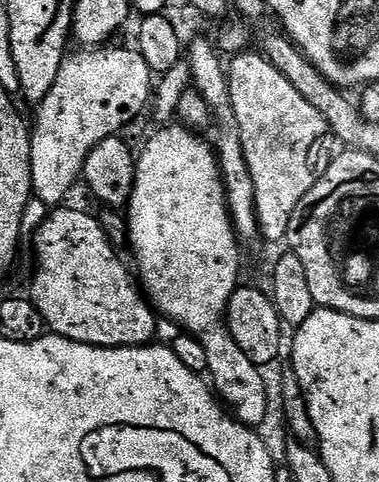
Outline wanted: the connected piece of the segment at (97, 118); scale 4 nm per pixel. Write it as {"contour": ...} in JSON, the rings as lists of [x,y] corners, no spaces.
{"contour":[[[93,48],[89,54],[66,57],[49,94],[36,107],[37,127],[31,130],[32,197],[57,208],[82,177],[87,156],[102,140],[116,135],[151,102],[155,78],[136,49]]]}

